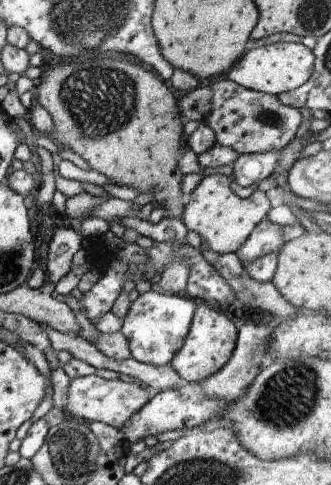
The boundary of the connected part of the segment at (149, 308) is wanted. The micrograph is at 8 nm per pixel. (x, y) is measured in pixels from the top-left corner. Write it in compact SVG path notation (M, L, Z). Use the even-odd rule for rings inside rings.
M151 289L130 304L121 332L129 343L131 358L148 365L169 365L183 342L197 310L197 301L178 294L161 294Z

